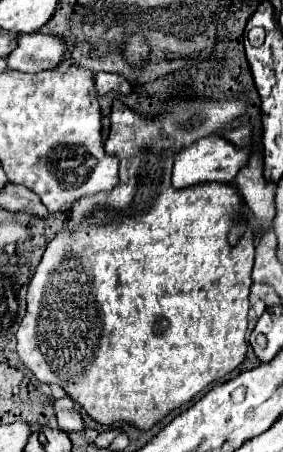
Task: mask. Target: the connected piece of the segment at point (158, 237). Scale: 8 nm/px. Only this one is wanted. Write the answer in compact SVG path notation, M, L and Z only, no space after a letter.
M174 98L164 104L164 114L158 118L146 118L132 108L124 106L120 100L114 100L112 106L112 126L106 140L106 152L120 158L120 182L110 192L100 192L94 196L86 196L76 202L76 206L70 212L68 222L58 232L58 236L48 244L42 262L38 264L34 278L28 286L28 308L26 318L22 320L16 338L18 338L18 356L22 362L26 362L26 368L34 372L34 376L44 382L56 382L60 384L66 394L80 404L82 412L88 414L94 422L102 426L112 426L116 422L126 422L138 430L150 430L156 422L160 422L166 414L176 410L178 406L192 400L200 390L204 390L208 384L212 384L218 378L224 378L230 374L236 366L242 364L246 358L246 328L248 328L248 310L250 310L250 284L252 284L252 264L254 264L254 240L250 232L242 234L240 246L232 248L228 244L228 232L232 226L240 224L240 216L248 214L246 204L242 202L240 194L228 186L228 184L198 184L184 190L174 190L170 184L172 174L172 158L178 154L180 148L190 146L196 142L196 138L210 136L218 132L222 126L232 122L236 116L240 116L246 110L246 102L242 98L230 100L230 102L214 102L214 100L184 100Z

